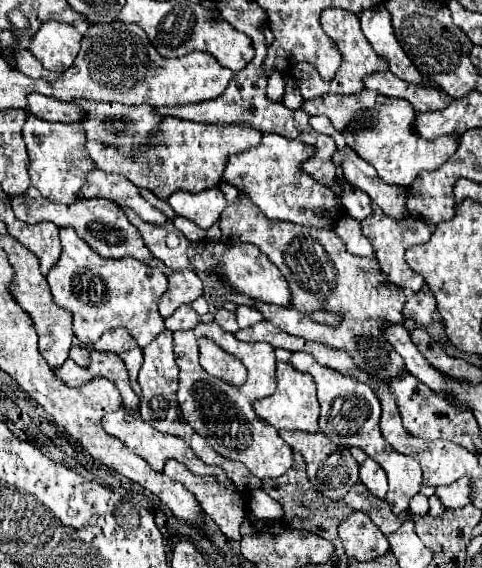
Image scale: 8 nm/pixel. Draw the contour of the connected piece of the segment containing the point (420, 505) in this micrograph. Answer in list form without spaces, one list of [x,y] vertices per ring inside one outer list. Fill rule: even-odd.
[[[416,493],[416,495],[412,497],[412,501],[410,501],[410,511],[412,511],[414,515],[424,515],[424,513],[428,513],[428,497],[424,497],[422,493]]]

